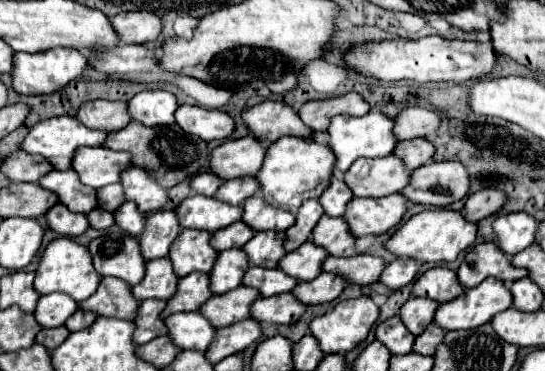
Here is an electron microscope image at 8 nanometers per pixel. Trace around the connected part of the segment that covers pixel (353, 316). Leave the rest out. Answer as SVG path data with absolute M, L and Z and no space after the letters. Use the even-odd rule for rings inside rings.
M357 297L357 299L341 301L329 313L315 317L311 321L309 329L311 329L311 335L317 339L319 347L323 349L323 353L347 353L355 345L365 341L365 337L369 335L369 331L377 323L377 317L379 317L379 307L373 303L373 299L371 297Z

